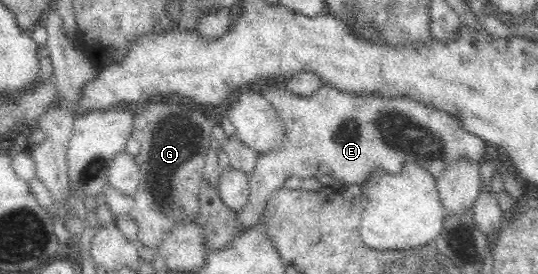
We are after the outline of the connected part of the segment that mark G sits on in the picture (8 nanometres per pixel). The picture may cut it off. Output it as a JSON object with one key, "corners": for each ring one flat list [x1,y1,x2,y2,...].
{"corners":[[148,102,140,107,139,115,134,128,134,139,140,142,142,147,142,165,140,184,134,196,126,197,117,192,108,182,104,184,102,195,104,202,111,209,114,218,129,214,138,223,140,234,136,243,139,246,149,246,156,251,159,241,170,228,178,222,190,223,194,216,198,216,198,192,205,168,207,150,211,147,210,136,215,126,210,118,206,118,200,110,188,106,188,104,174,104,174,102]]}

